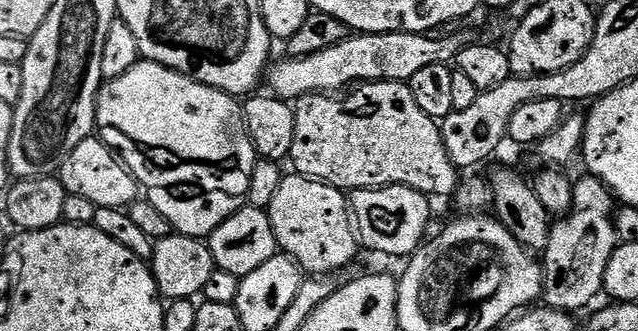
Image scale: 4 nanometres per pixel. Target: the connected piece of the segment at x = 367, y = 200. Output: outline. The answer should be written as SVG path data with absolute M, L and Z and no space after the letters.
M376 186L369 190L352 190L349 194L349 209L360 243L366 249L368 246L379 254L392 254L395 258L406 259L414 254L428 237L431 205L428 195L408 186Z

